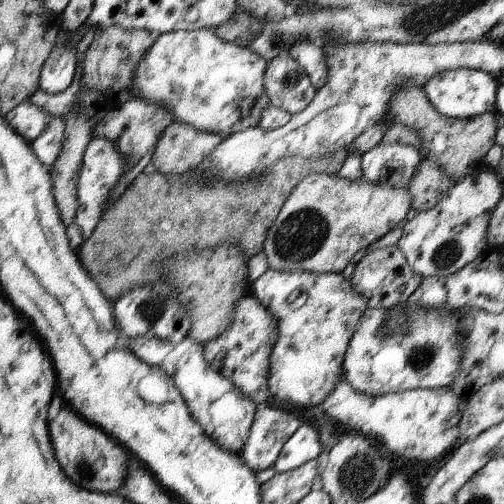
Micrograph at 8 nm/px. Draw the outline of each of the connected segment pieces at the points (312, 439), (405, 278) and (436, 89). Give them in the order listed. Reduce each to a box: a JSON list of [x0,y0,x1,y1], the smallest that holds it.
[[273,423,322,473],[350,246,423,308],[423,68,499,119]]

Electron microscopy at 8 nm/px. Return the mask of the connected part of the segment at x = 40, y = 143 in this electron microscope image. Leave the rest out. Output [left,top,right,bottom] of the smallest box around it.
[30,117,64,170]

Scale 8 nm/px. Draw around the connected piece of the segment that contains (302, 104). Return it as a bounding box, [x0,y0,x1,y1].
[264,54,316,115]

